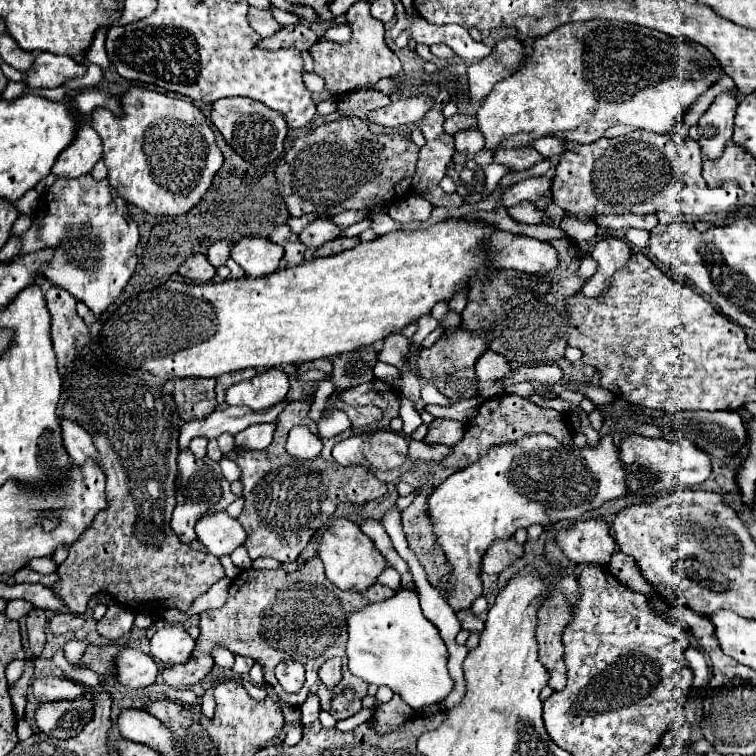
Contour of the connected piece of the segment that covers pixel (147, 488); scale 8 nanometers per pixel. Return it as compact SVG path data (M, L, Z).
M58 286L46 290L46 306L52 316L52 344L58 358L58 370L62 376L62 398L58 404L58 416L82 424L82 428L94 438L94 446L100 452L100 468L106 474L106 502L108 506L100 510L86 532L70 546L68 558L58 566L60 584L54 592L60 594L66 608L74 614L84 614L88 610L88 600L92 594L108 594L112 600L128 606L134 612L162 612L168 608L178 608L186 612L192 602L206 594L208 588L224 578L224 568L214 554L204 550L202 542L184 544L176 538L170 528L170 514L174 510L174 480L178 474L178 428L180 414L176 410L172 394L154 382L140 376L126 374L90 374L90 346L92 336L86 322L76 314L76 298Z

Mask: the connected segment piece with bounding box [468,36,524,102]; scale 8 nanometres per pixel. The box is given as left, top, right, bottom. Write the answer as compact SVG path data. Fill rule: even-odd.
M514 36L500 40L488 58L468 68L468 100L482 102L500 80L514 72L512 66L522 54L524 50Z

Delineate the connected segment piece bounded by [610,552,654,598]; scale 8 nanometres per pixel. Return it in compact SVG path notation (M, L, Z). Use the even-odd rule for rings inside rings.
M616 552L616 554L612 556L612 562L610 562L610 572L612 572L624 586L628 586L630 590L640 592L640 594L644 594L646 598L652 598L652 596L654 596L654 588L646 582L646 578L642 578L636 562L630 560L630 556L626 556L626 554L622 554L622 552Z

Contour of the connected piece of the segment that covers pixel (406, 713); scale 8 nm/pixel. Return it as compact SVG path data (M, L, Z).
M394 694L394 698L386 704L380 704L374 714L370 716L370 726L382 734L382 732L394 732L400 728L400 724L404 724L408 718L412 718L414 712L410 706L404 706L404 702L400 700L400 696Z

